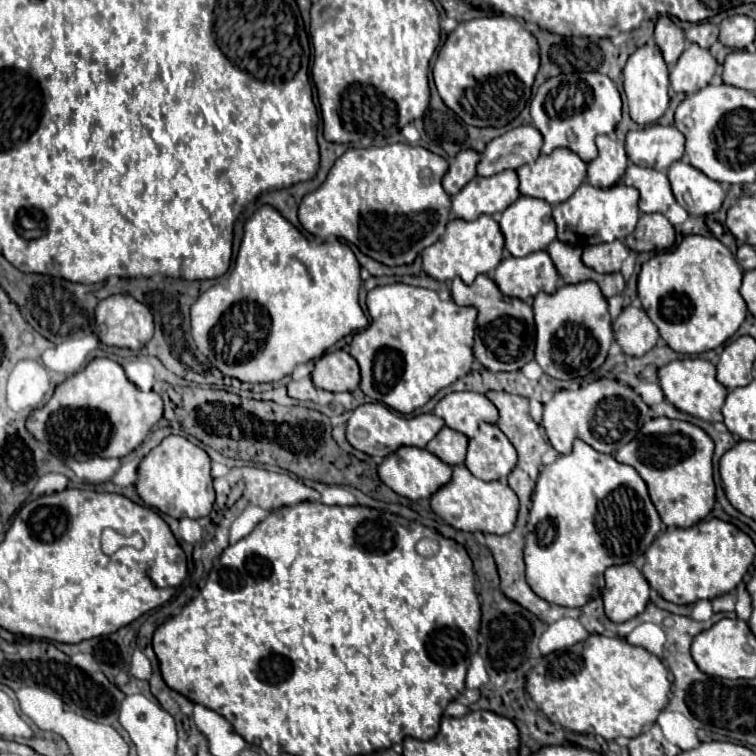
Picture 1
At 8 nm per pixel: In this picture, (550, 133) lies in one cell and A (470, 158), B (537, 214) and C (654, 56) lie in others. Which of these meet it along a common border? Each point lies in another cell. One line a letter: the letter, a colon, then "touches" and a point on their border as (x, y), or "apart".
A: apart
B: apart
C: touches (622, 93)

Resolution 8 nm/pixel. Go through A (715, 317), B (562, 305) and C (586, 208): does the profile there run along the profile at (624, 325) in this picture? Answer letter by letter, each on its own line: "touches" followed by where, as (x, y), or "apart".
A: touches (650, 319)
B: touches (613, 333)
C: apart

